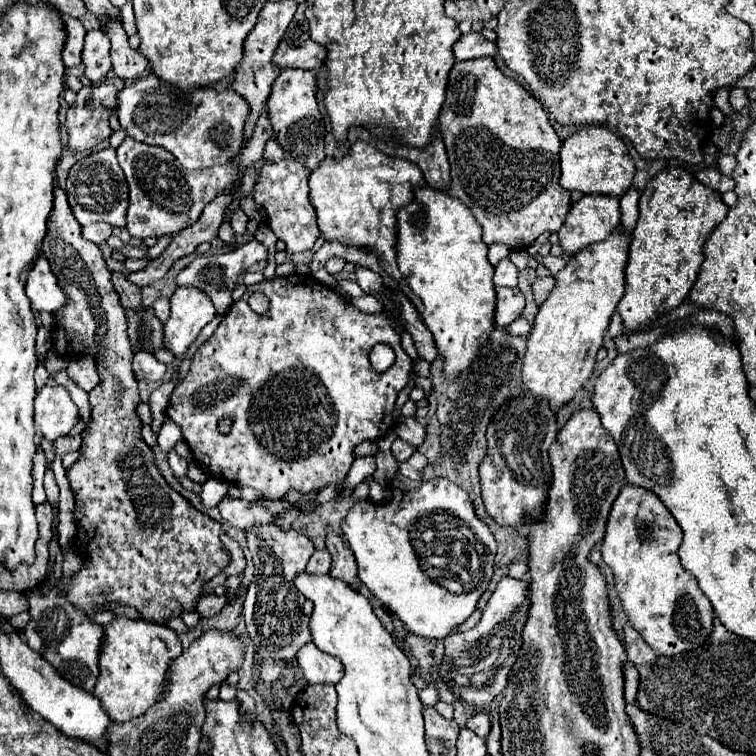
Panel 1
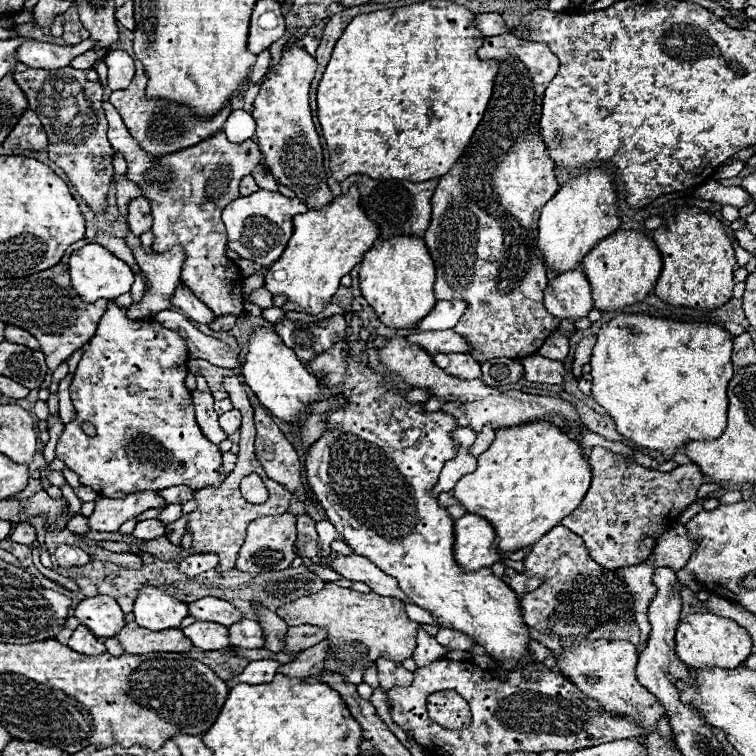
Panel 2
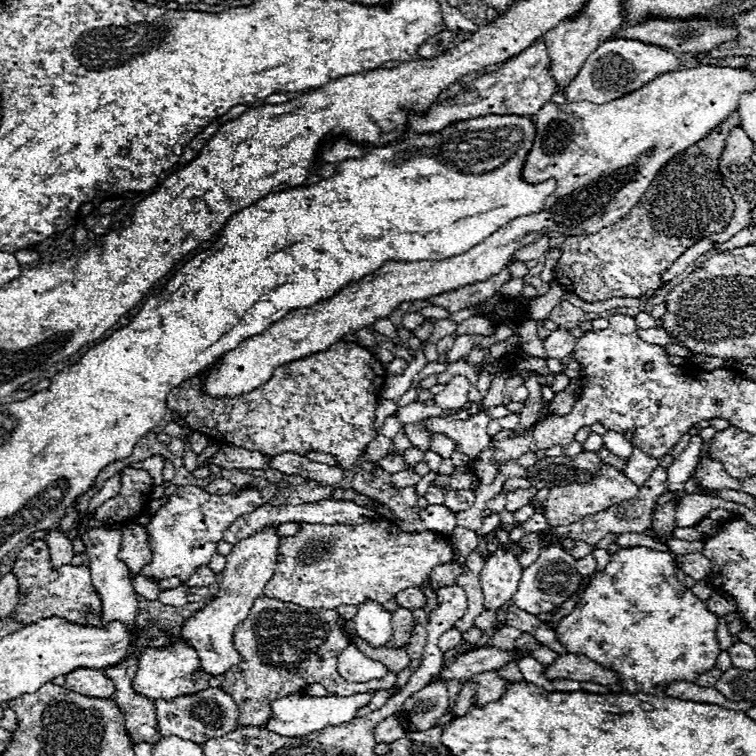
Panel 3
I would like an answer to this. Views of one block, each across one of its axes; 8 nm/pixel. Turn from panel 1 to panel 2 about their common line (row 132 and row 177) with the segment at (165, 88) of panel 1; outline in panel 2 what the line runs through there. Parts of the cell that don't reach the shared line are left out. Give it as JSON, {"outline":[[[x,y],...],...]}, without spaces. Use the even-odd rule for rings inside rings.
{"outline":[[[110,102],[102,104],[104,112],[106,112],[106,120],[108,120],[108,140],[112,142],[112,146],[124,154],[126,162],[128,162],[128,180],[136,182],[142,190],[142,196],[146,196],[152,204],[152,216],[154,216],[154,226],[152,232],[156,234],[156,240],[152,244],[152,248],[156,252],[166,252],[172,244],[180,244],[186,250],[186,262],[184,262],[181,272],[181,282],[194,292],[194,296],[198,300],[202,300],[216,316],[240,316],[244,312],[244,304],[242,304],[242,284],[244,278],[238,270],[238,266],[226,258],[224,250],[226,250],[226,228],[220,220],[222,210],[226,208],[228,202],[236,200],[238,194],[238,184],[244,176],[252,174],[254,166],[262,162],[262,154],[258,150],[258,146],[252,140],[244,140],[244,142],[230,142],[226,138],[224,132],[216,132],[214,136],[210,136],[208,140],[202,140],[196,146],[184,148],[180,152],[174,152],[170,156],[162,156],[162,158],[154,158],[148,156],[146,152],[140,150],[138,142],[130,136],[130,132],[124,128],[120,114],[116,112],[116,108]]]}

